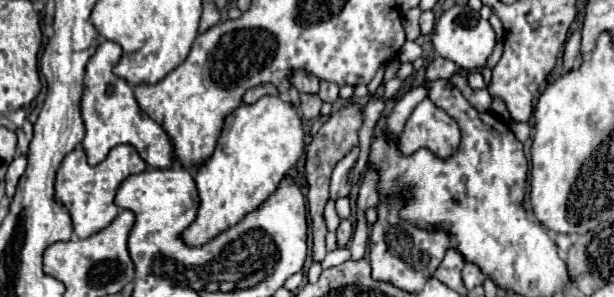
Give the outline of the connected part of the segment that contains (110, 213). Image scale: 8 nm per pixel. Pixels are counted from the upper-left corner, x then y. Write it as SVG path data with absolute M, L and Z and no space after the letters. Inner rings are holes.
M119 144L119 146L111 148L107 158L97 166L87 164L87 156L81 146L77 146L71 154L67 154L63 158L61 168L57 170L55 192L57 192L57 200L61 200L61 204L65 204L69 208L75 234L79 238L89 238L91 234L107 228L119 214L119 206L115 204L117 188L121 186L121 182L125 178L139 174L145 168L147 168L145 160L139 158L139 152L129 144Z

